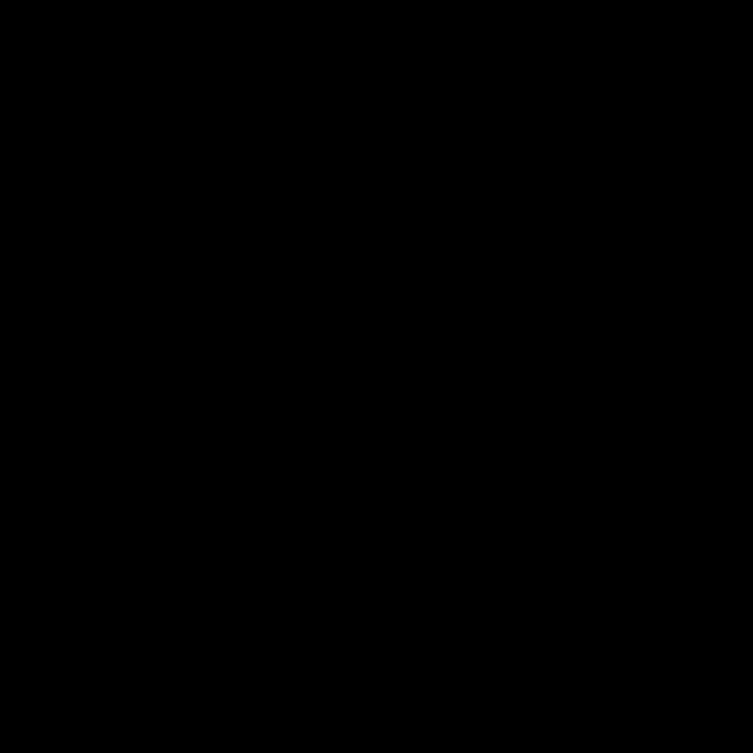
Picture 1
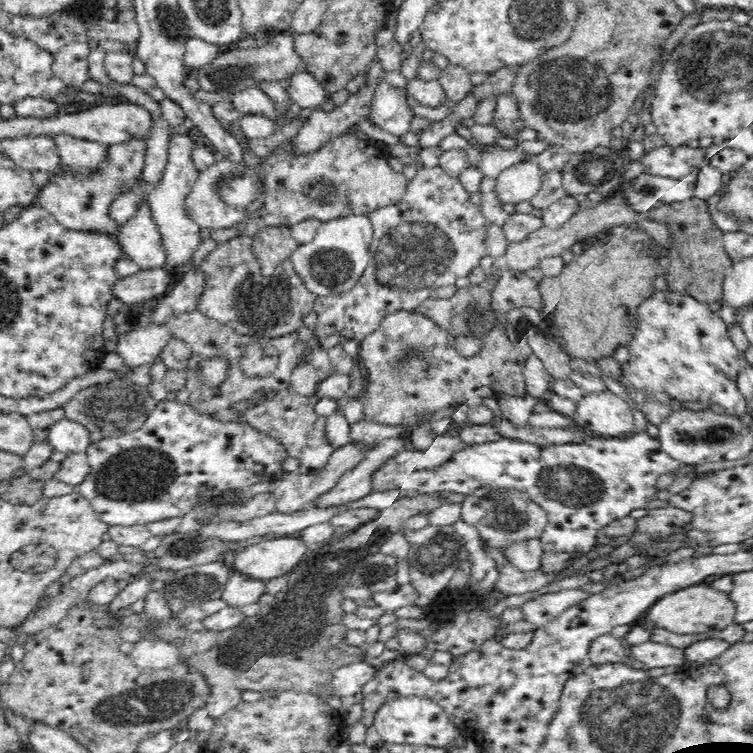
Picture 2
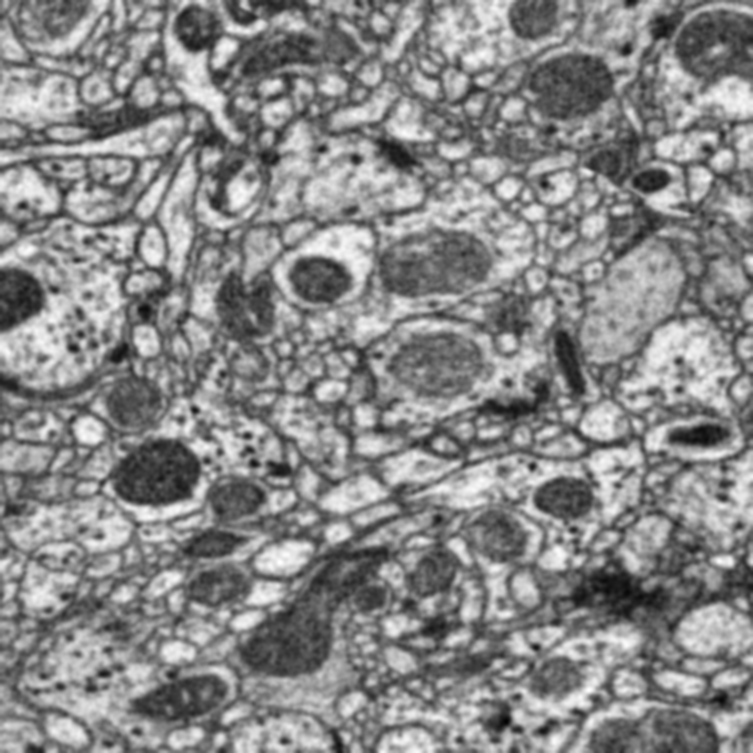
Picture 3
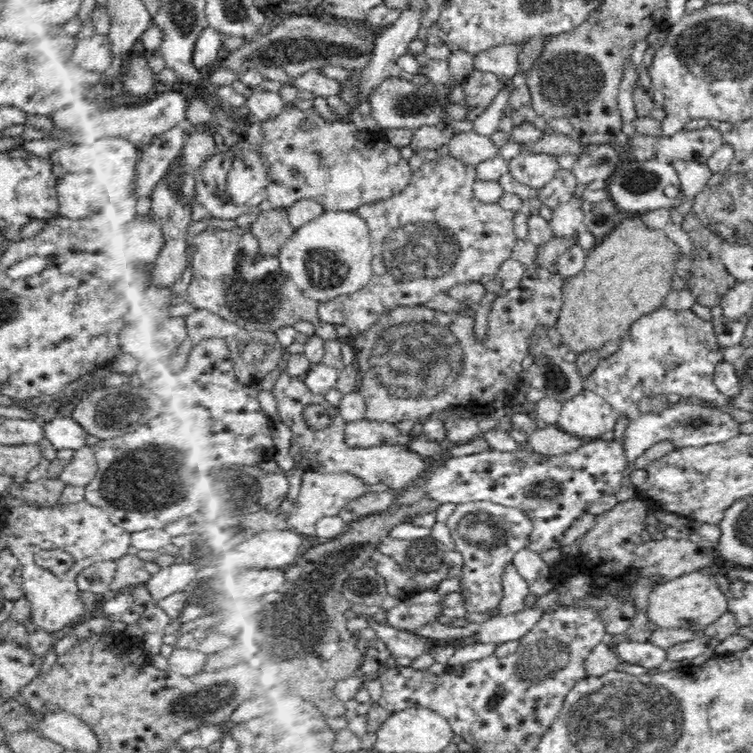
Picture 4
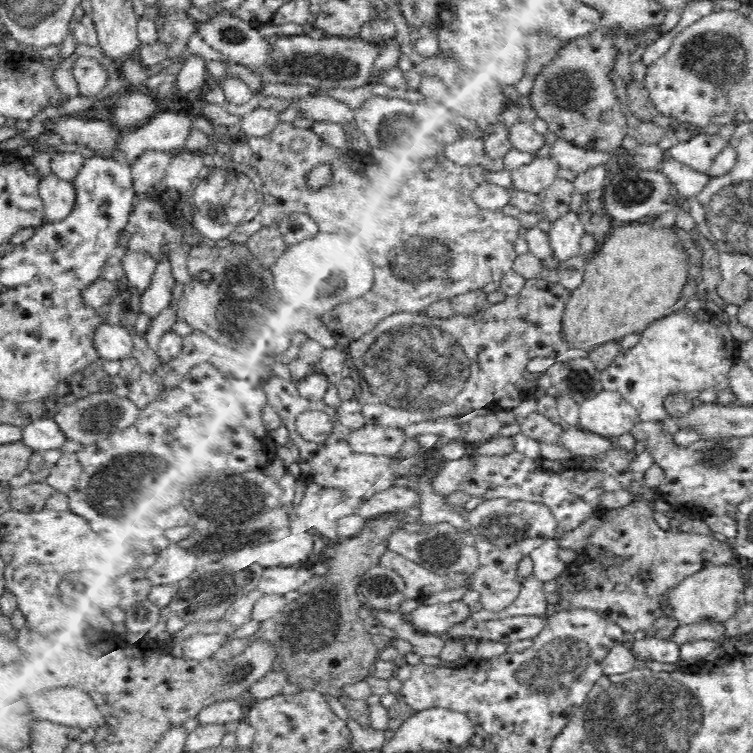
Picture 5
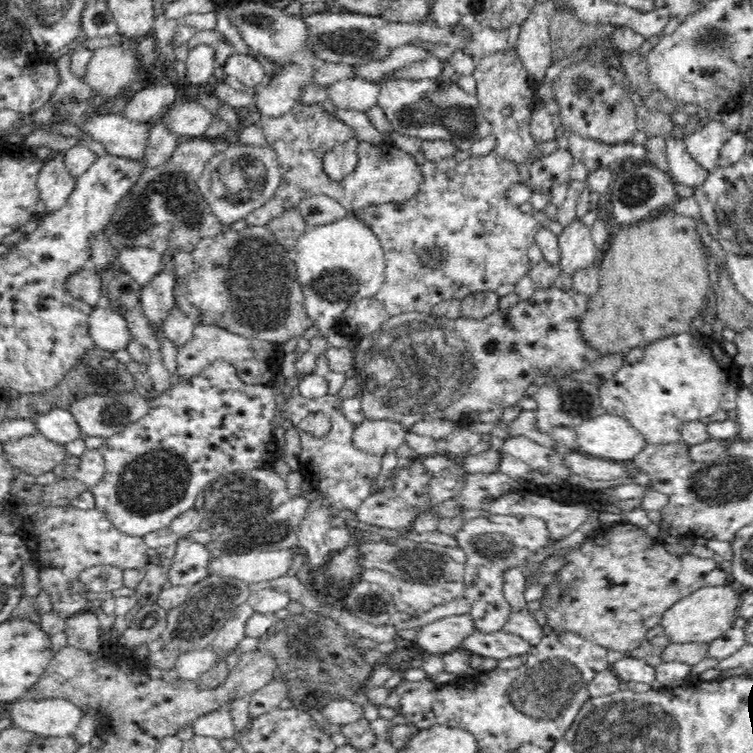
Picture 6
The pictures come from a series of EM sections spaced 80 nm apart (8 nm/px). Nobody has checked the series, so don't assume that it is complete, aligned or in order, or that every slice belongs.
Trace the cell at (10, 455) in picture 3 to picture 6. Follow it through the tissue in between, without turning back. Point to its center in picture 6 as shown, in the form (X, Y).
(37, 454)

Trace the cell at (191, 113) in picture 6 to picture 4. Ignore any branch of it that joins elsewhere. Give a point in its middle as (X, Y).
(150, 119)

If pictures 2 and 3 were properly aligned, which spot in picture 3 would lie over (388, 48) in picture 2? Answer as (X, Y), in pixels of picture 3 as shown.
(388, 38)

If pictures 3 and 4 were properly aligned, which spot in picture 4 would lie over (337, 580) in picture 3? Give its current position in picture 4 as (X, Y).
(328, 567)

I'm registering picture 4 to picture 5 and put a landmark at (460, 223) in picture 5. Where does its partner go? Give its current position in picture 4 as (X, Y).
(462, 215)

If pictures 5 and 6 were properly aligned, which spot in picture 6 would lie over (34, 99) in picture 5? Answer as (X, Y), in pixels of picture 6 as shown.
(48, 92)

